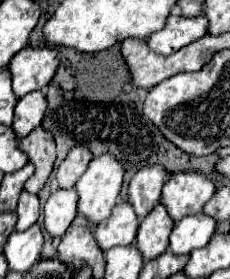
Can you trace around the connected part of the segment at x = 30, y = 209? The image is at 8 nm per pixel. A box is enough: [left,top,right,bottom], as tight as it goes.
[16,190,40,230]

